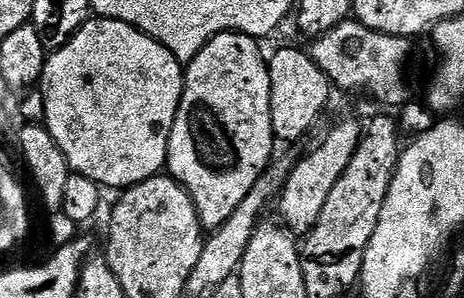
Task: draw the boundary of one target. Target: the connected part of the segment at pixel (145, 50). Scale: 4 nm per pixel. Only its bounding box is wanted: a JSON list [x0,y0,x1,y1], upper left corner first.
[41,16,184,191]

